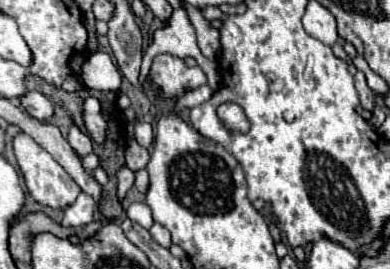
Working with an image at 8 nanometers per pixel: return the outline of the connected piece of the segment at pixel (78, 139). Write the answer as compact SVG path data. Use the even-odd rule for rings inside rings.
M71 124L69 134L67 134L67 140L69 140L71 148L73 148L79 156L85 156L85 154L89 154L89 152L93 150L93 140L91 140L91 136L89 136L83 128L79 128L77 124Z

